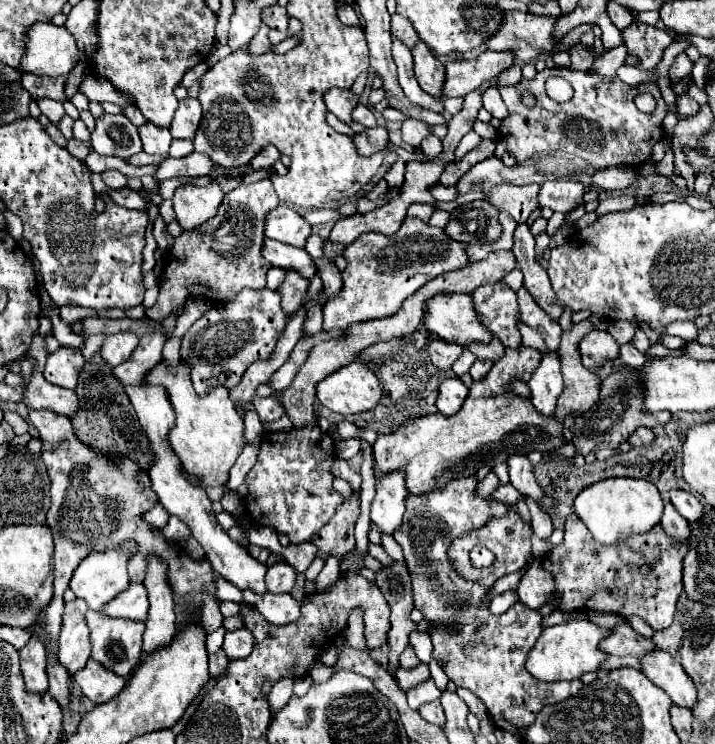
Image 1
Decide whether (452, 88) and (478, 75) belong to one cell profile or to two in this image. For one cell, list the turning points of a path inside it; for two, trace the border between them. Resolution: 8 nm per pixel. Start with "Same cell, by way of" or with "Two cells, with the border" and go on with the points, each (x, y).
Same cell, by way of (465, 83)

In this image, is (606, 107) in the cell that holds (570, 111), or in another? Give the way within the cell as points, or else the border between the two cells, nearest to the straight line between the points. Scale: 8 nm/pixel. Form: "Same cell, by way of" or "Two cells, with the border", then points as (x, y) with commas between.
Same cell, by way of (572, 111), (590, 115)

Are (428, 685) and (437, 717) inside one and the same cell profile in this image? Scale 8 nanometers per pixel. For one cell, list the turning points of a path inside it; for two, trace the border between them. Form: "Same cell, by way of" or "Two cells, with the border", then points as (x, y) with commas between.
Two cells, with the border (418, 709), (419, 706), (422, 706), (427, 702), (432, 702), (439, 699)

